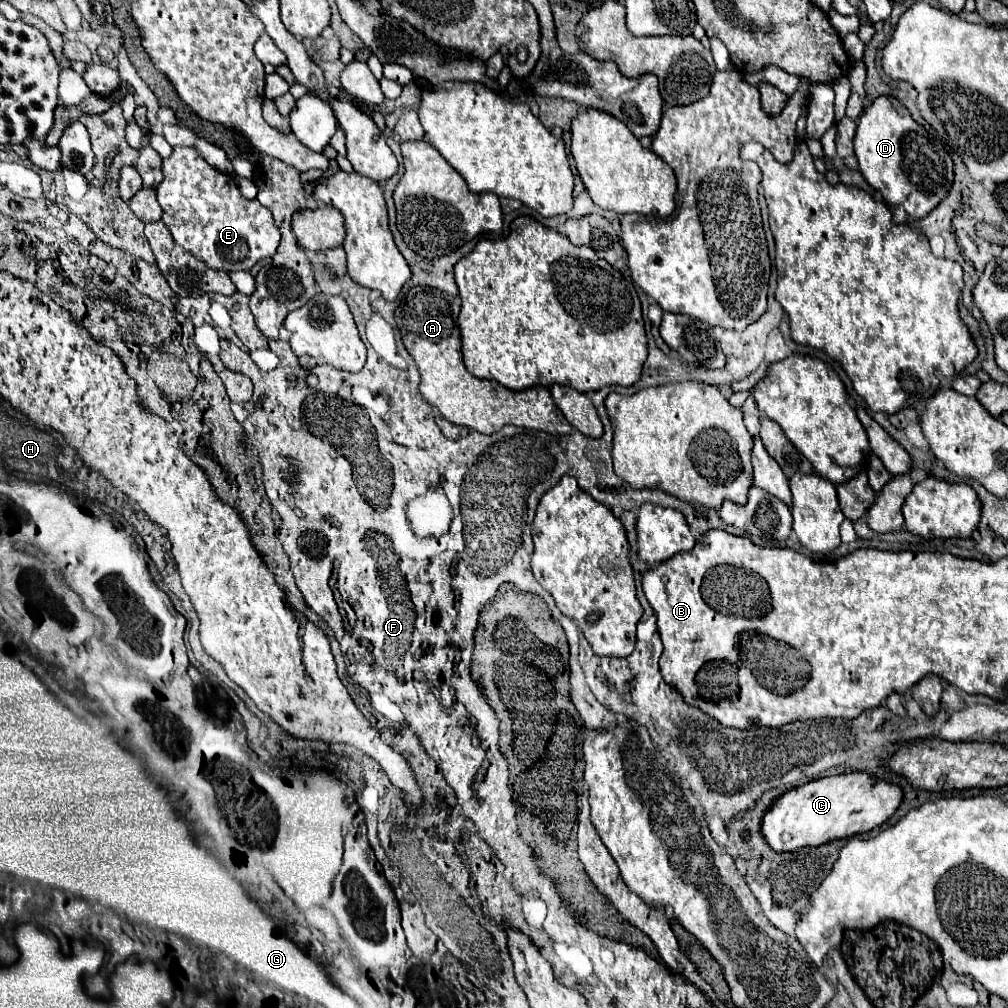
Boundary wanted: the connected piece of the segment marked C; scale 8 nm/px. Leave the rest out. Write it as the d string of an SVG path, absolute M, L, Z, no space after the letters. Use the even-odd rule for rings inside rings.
M850 772L820 778L782 794L766 812L762 834L778 852L792 852L804 846L820 846L838 838L850 838L882 826L900 806L902 788L896 782L880 780L866 772Z

